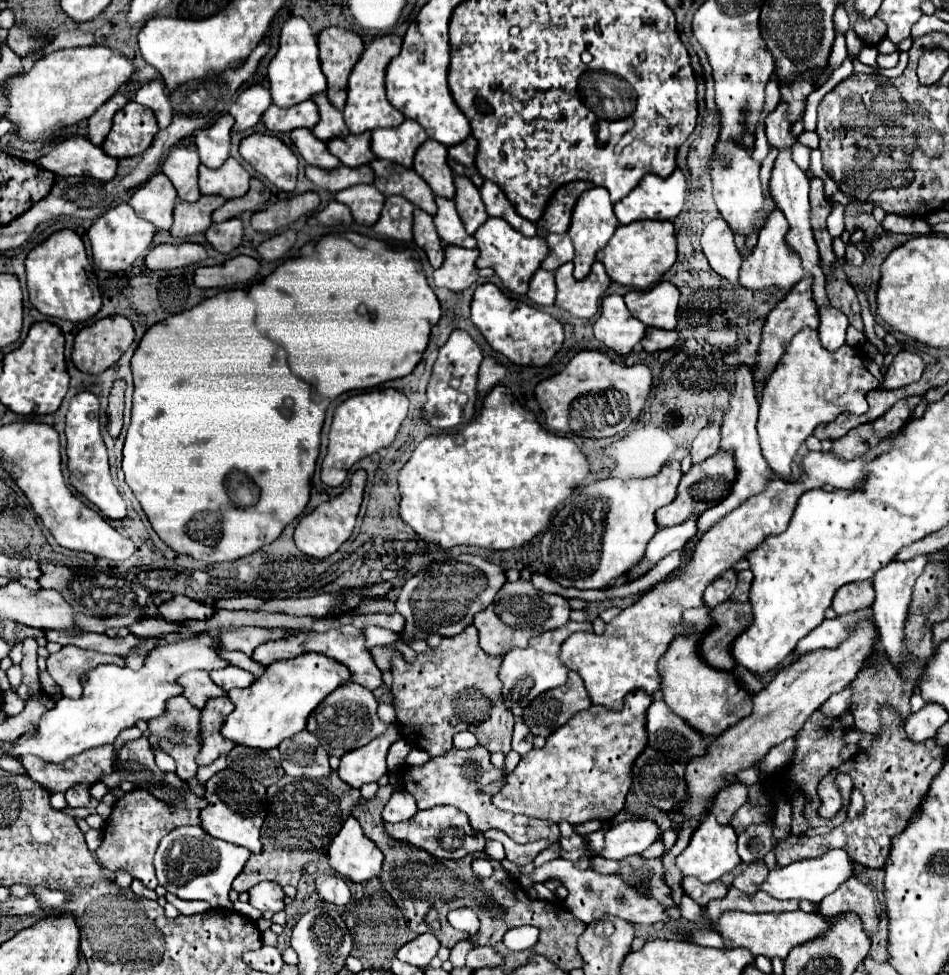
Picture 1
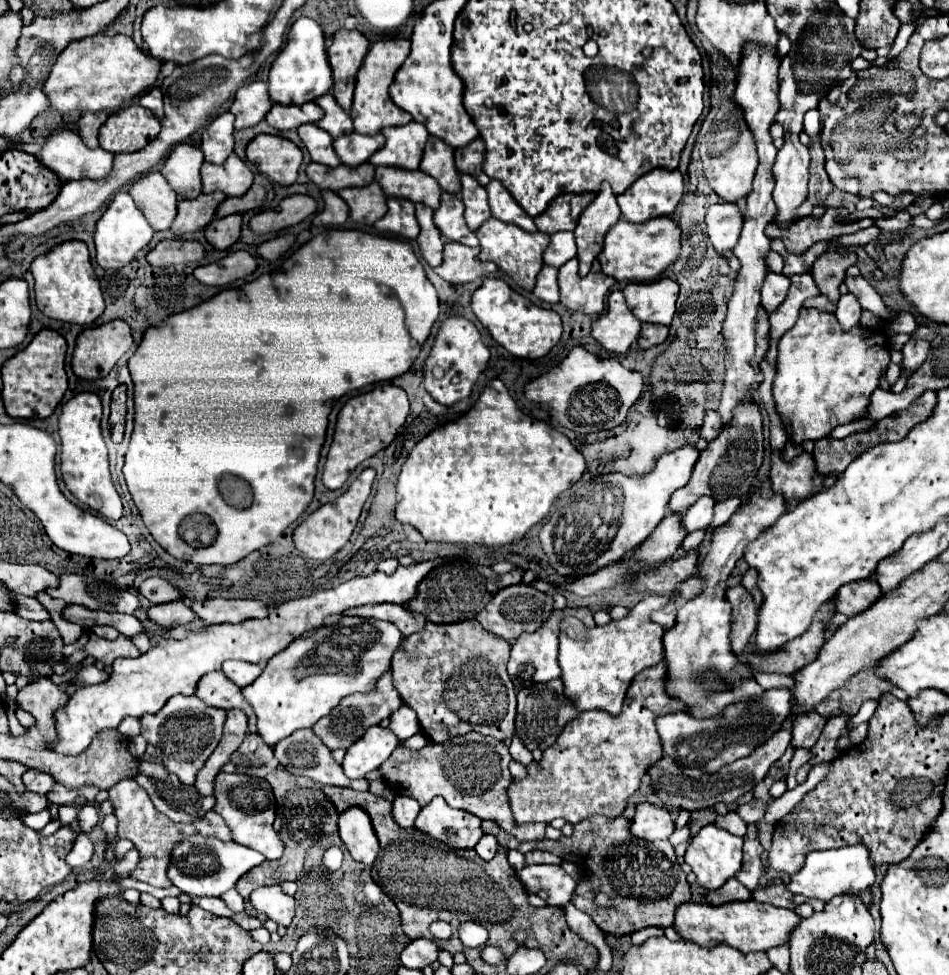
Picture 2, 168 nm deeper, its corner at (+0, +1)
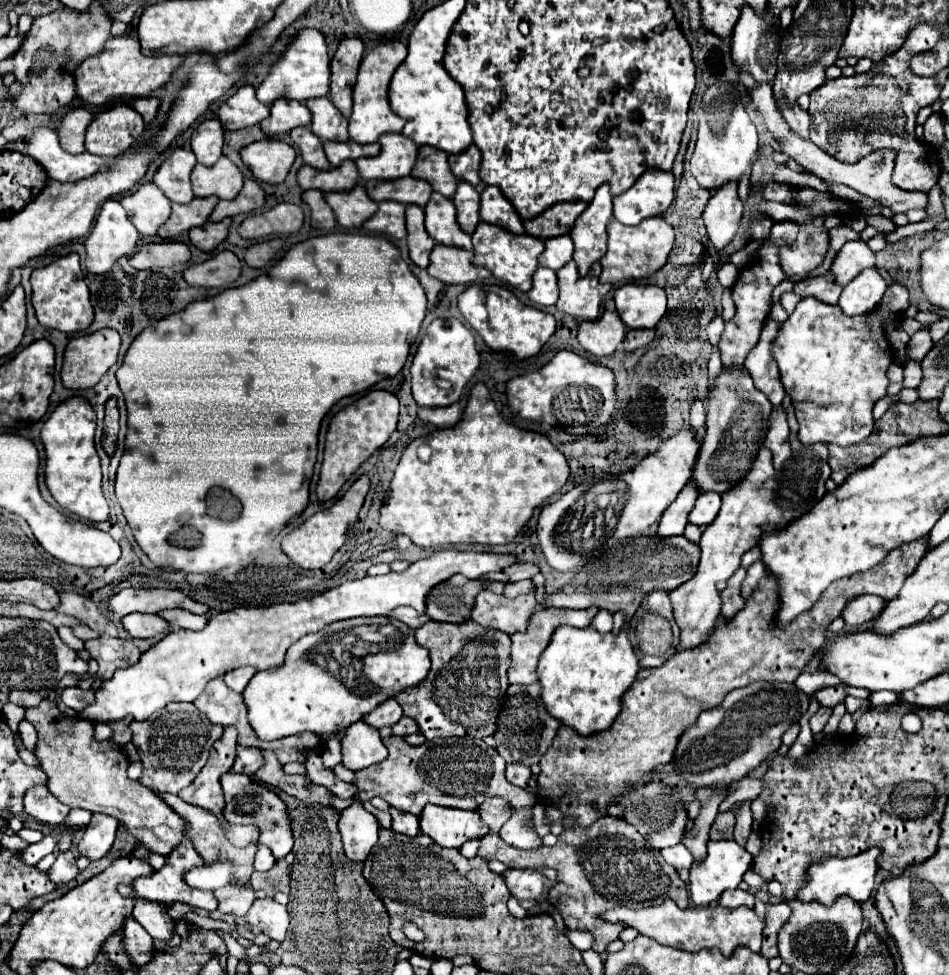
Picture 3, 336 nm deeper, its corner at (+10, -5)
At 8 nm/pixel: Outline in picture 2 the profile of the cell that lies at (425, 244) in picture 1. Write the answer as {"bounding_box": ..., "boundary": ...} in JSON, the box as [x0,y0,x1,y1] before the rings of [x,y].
{"bounding_box":[416,205,444,267],"boundary":[[[416,205],[416,219],[420,223],[420,235],[418,235],[418,247],[424,255],[424,259],[432,265],[438,267],[442,263],[442,249],[444,249],[444,239],[438,233],[438,227],[432,221],[432,209],[426,209],[426,205]]]}

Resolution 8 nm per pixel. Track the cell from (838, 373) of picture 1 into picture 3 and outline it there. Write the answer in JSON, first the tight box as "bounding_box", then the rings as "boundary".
{"bounding_box":[772,283,910,447],"boundary":[[[892,283],[878,309],[866,315],[848,317],[838,305],[822,303],[816,297],[804,297],[796,305],[796,311],[780,325],[780,331],[772,345],[772,357],[780,367],[780,379],[784,383],[784,389],[792,397],[796,419],[800,423],[798,437],[804,445],[826,441],[846,447],[864,441],[872,433],[874,427],[872,409],[874,403],[886,395],[888,387],[886,371],[894,361],[890,341],[886,339],[886,319],[898,313],[904,315],[908,305],[910,305],[908,289],[900,283]]]}

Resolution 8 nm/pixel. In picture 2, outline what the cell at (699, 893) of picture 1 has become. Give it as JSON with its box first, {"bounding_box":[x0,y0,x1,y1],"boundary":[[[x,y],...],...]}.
{"bounding_box":[706,877,750,905],"boundary":[[[734,877],[726,881],[720,889],[706,891],[706,903],[710,905],[724,905],[724,903],[748,901],[748,899],[750,899],[750,891],[742,883],[738,883]]]}

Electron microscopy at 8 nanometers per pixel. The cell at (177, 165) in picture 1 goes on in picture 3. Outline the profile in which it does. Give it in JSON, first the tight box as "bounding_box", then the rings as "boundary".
{"bounding_box":[154,147,196,203],"boundary":[[[178,147],[172,155],[160,165],[154,175],[154,183],[162,189],[162,193],[174,203],[190,203],[194,199],[190,173],[196,165],[196,157],[192,151]]]}

